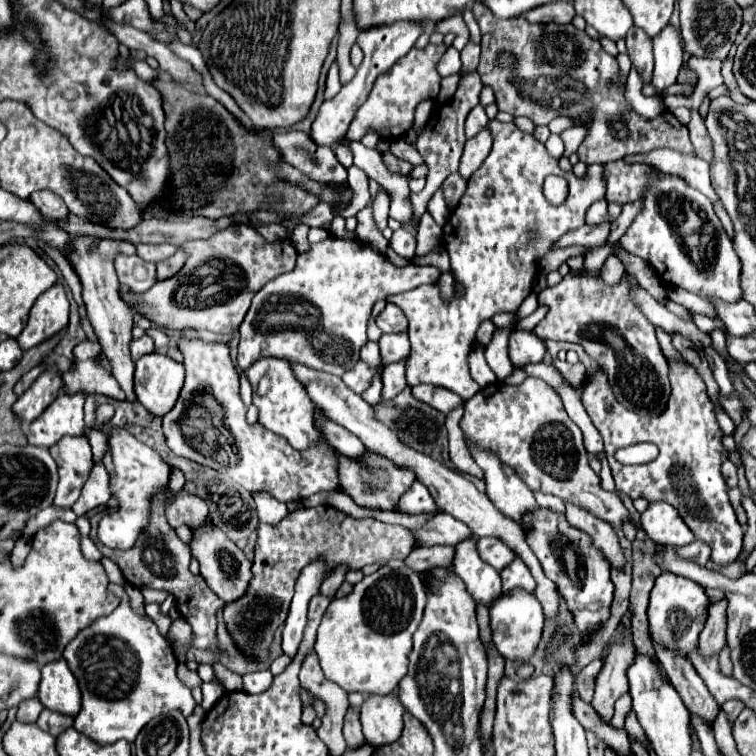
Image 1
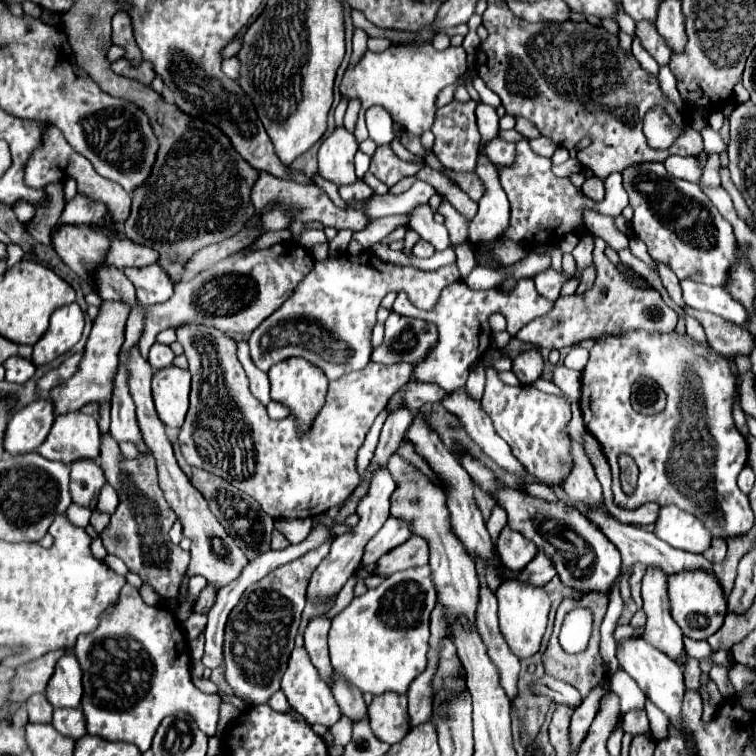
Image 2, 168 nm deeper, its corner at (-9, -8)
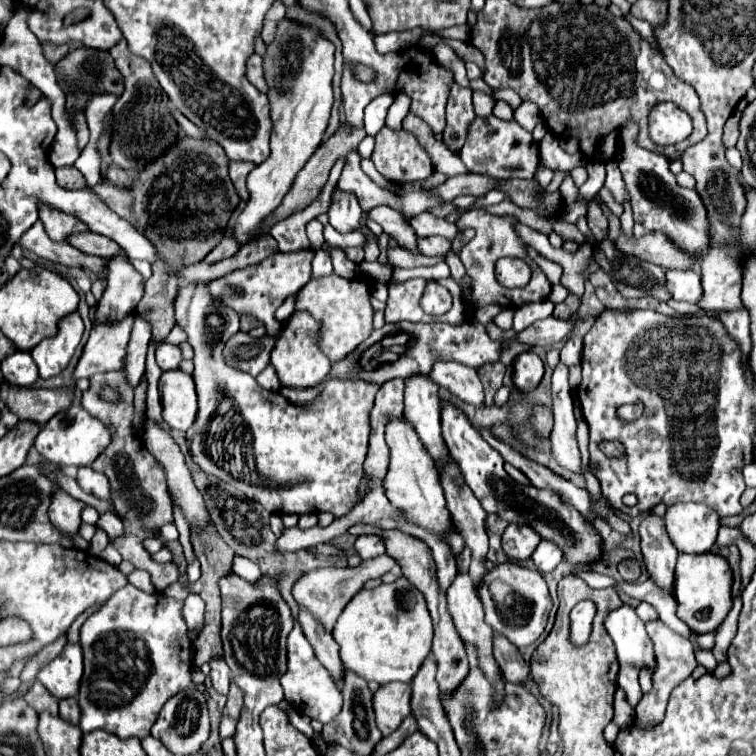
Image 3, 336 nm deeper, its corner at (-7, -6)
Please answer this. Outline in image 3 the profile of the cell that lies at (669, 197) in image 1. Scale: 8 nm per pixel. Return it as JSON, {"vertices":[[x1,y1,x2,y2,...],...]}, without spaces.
{"vertices":[[629,119,619,133,617,155,615,161,623,173,625,189,629,193,629,201,633,207,635,221,641,223,647,231,663,231,667,233,683,251,691,253,707,253,707,211,703,201,699,199,695,189,683,189,677,185,675,175,669,171,669,161,665,155,643,149,637,145,639,123]]}

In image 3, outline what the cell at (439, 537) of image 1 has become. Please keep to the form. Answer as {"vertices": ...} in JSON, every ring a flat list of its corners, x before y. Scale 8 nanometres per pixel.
{"vertices":[[379,555,369,561,361,561,357,567,317,567,307,571,303,577,299,577,291,589,295,601,303,607,307,607,329,631,333,629,339,613,345,609,345,605,351,601,351,597,361,591,363,583,367,579,377,579,387,571,395,571,397,563,389,555]]}

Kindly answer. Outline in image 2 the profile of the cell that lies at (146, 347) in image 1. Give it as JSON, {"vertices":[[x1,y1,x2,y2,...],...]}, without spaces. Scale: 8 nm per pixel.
{"vertices":[[155,343,149,351,149,363,153,369,163,369,163,367,169,367,173,363,173,351,169,345,161,345,161,343]]}

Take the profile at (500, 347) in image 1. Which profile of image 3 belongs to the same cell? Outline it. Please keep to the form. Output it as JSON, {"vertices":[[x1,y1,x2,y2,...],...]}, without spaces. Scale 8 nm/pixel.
{"vertices":[[503,309,503,311,493,319,493,323,495,323,499,329,503,329,503,331,511,329,511,325,513,325,513,311]]}

